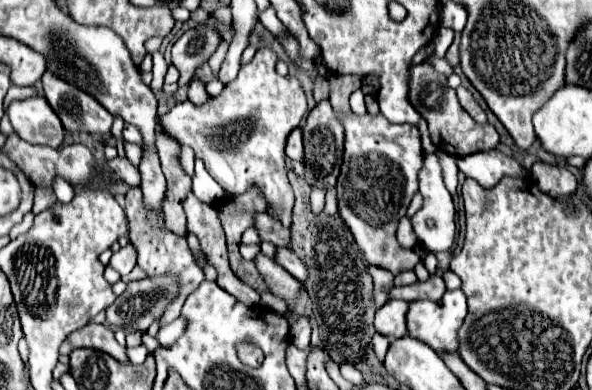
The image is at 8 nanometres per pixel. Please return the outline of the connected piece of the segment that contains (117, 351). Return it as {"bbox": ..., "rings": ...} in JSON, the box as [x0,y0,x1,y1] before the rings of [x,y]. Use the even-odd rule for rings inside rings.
{"bbox":[60,323,130,363],"rings":[[[88,323],[86,327],[70,333],[64,343],[60,345],[60,355],[70,355],[78,347],[90,347],[96,351],[104,351],[110,357],[114,357],[118,363],[130,363],[126,355],[126,347],[122,347],[116,339],[110,327]]]}

